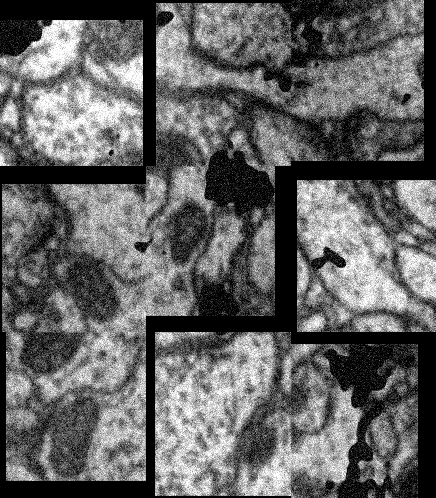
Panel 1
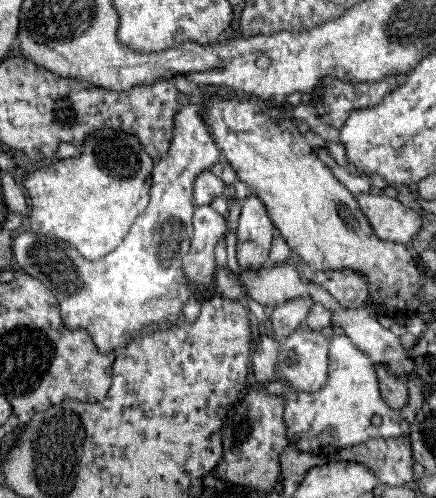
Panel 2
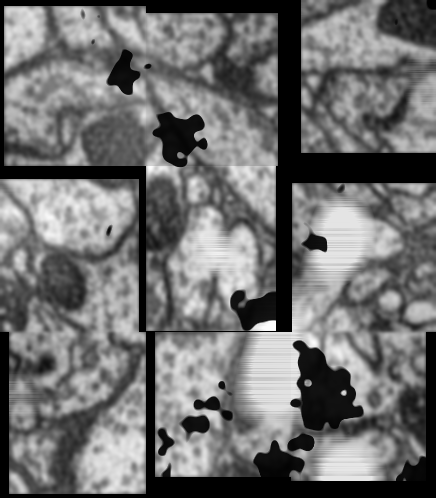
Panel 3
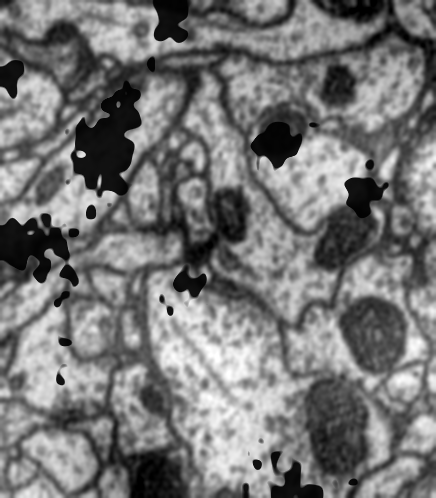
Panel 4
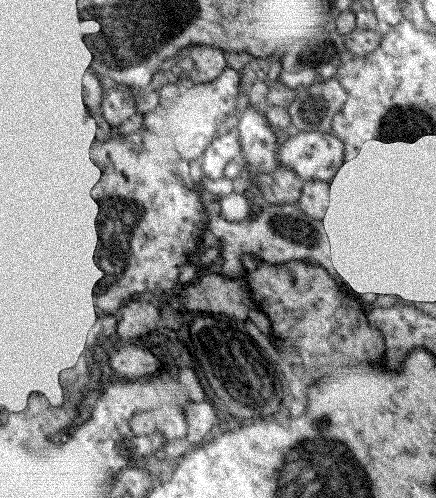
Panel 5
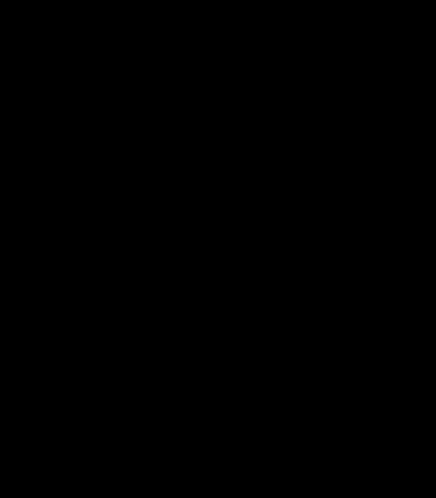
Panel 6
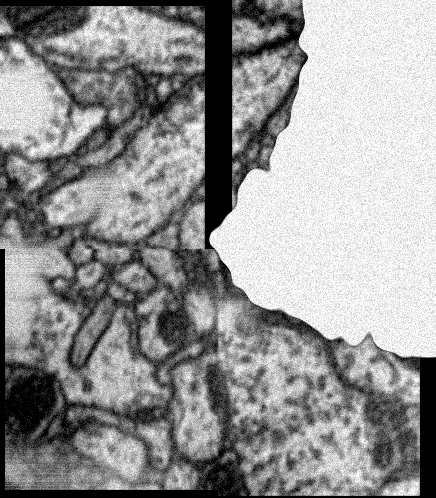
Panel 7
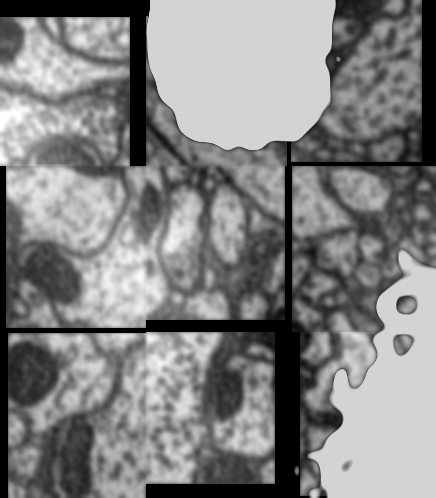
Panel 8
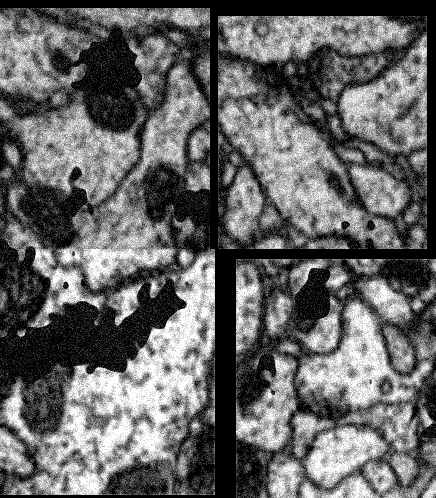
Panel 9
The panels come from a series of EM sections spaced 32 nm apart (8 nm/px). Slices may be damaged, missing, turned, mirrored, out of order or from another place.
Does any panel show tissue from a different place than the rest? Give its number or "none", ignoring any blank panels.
5

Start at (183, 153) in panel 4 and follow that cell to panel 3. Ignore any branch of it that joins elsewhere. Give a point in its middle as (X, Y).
(198, 191)

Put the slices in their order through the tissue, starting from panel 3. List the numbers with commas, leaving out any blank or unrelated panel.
3, 7, 8, 1, 9, 2, 4

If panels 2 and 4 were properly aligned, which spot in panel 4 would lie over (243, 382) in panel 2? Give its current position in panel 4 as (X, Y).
(151, 349)

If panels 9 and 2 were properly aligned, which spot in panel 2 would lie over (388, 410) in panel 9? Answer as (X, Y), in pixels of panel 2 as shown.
(380, 444)

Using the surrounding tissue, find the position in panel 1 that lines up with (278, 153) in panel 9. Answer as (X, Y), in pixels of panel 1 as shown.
(328, 228)

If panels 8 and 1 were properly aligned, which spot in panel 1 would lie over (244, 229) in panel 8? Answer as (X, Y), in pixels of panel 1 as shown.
(303, 300)

